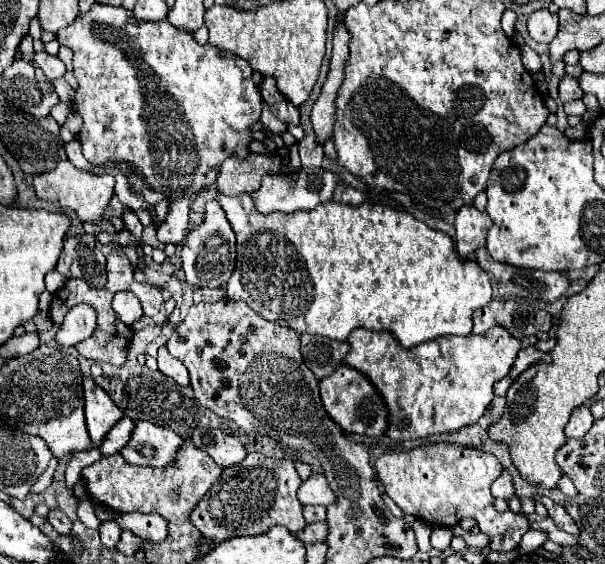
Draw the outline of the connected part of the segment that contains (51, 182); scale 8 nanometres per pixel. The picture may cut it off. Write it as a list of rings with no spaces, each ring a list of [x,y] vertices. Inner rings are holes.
[[[69,160],[57,164],[57,168],[53,172],[45,172],[41,176],[35,176],[33,180],[35,184],[35,192],[41,200],[49,200],[61,208],[71,208],[77,212],[77,216],[81,218],[81,222],[91,222],[91,224],[99,224],[109,208],[109,202],[113,198],[113,186],[115,186],[115,178],[109,174],[97,176],[91,172],[83,172],[77,170]]]

